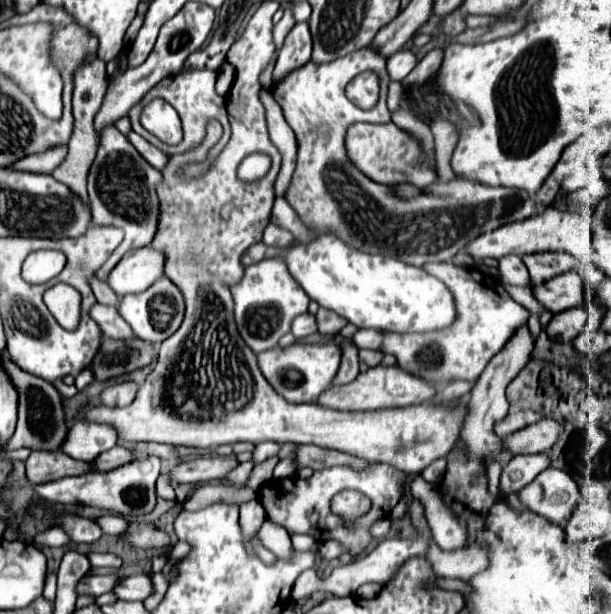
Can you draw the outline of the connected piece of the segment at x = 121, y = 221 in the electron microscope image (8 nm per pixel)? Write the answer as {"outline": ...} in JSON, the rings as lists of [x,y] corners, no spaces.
{"outline":[[[107,124],[101,130],[101,146],[97,158],[89,172],[89,204],[93,212],[93,224],[101,226],[117,226],[125,232],[123,244],[115,248],[111,258],[99,268],[97,278],[107,280],[109,272],[117,266],[121,256],[129,250],[143,248],[151,244],[157,224],[159,224],[159,198],[157,198],[157,184],[163,180],[161,172],[155,170],[121,134],[115,124]]]}

